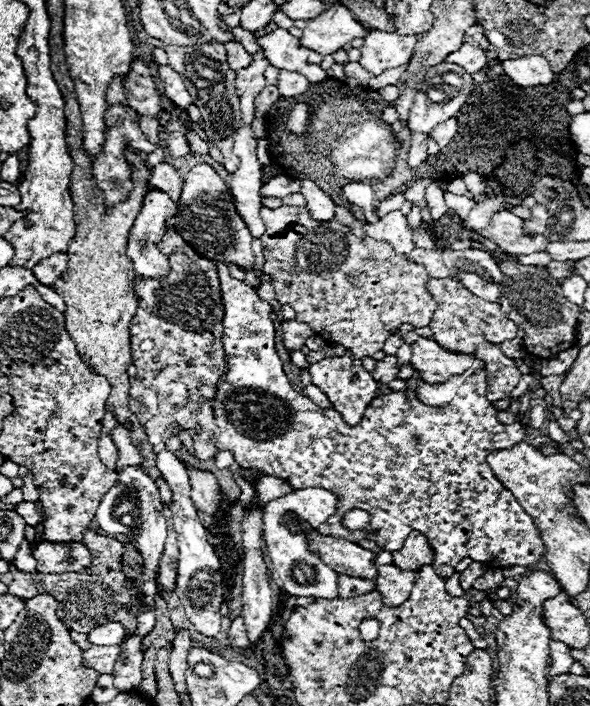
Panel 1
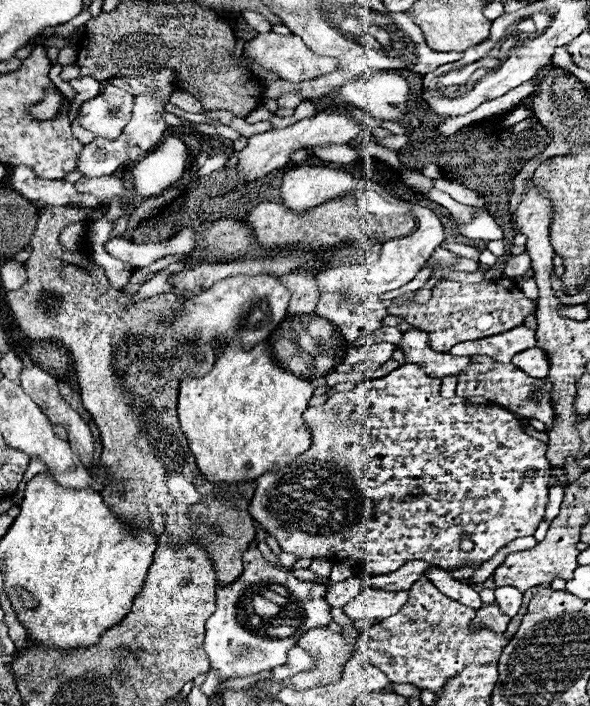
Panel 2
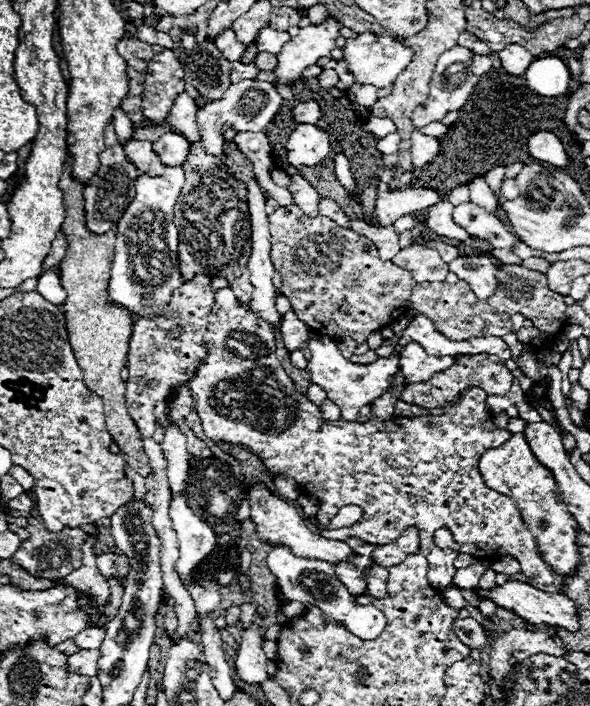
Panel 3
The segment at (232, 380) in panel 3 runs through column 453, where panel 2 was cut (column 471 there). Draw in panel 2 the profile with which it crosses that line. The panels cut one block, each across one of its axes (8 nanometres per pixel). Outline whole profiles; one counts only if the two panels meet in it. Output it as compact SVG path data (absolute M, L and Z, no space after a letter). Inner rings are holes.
M402 364L400 368L392 370L388 376L382 378L366 378L364 382L356 384L350 392L336 392L332 394L324 404L312 406L304 412L304 420L308 422L310 434L312 434L312 446L304 454L296 456L288 466L266 472L260 478L256 478L256 494L250 504L250 514L256 518L260 526L270 536L278 536L278 544L284 552L296 554L298 558L328 558L332 562L344 562L350 560L358 568L368 568L372 574L390 574L412 560L428 560L436 566L440 566L444 572L448 572L458 582L468 582L472 574L492 556L496 556L504 546L508 546L512 540L522 536L532 536L538 528L538 524L544 518L546 502L548 502L548 480L550 480L550 464L546 460L546 444L528 436L524 432L524 426L520 426L520 420L500 408L500 406L488 406L488 404L468 404L464 398L440 398L440 380L426 376L424 368L418 364ZM416 488L420 488L420 494L412 494ZM462 534L470 534L474 540L474 550L464 552L460 550L460 538ZM466 564L466 566L464 566Z

